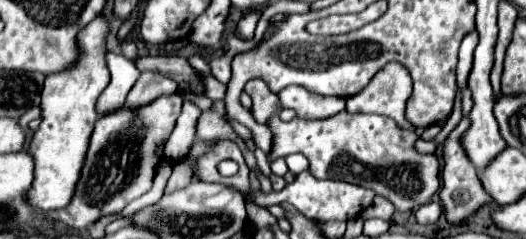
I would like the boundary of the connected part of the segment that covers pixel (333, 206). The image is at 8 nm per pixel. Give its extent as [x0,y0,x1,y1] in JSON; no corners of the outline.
[255,170,375,220]

